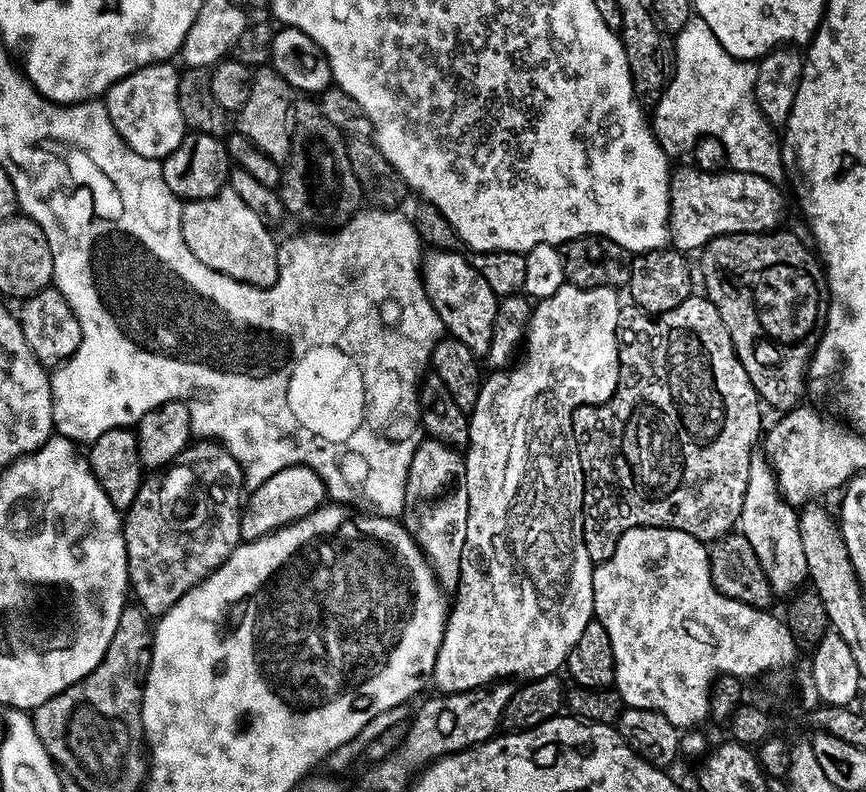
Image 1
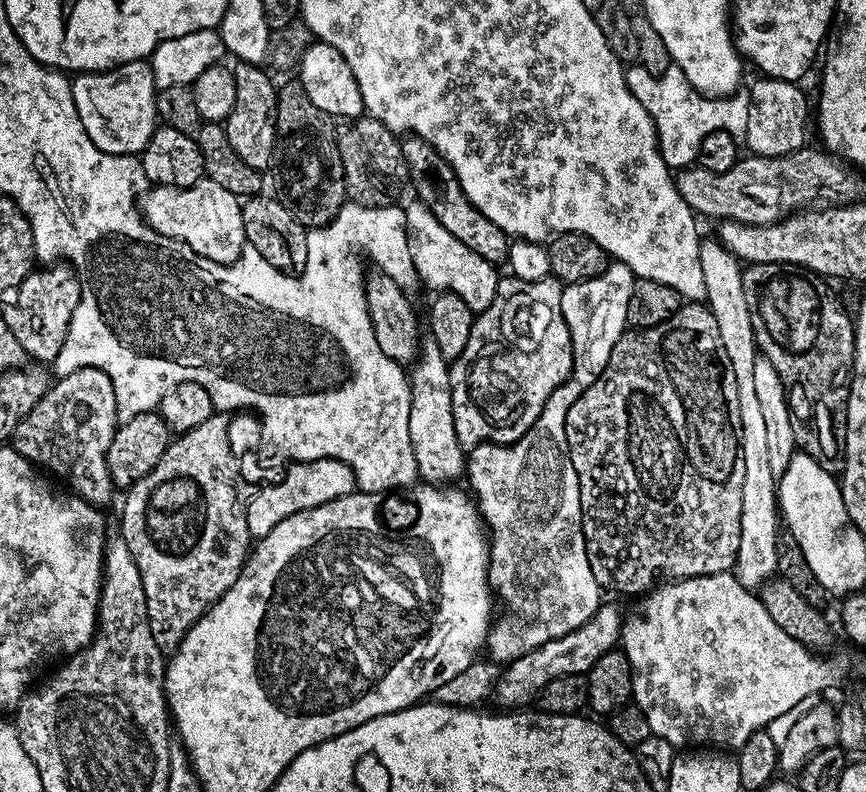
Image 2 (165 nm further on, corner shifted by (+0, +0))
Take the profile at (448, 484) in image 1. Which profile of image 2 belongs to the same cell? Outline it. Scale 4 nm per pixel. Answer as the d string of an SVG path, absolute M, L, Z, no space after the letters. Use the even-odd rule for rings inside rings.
M430 334L425 335L420 342L420 354L410 368L410 387L412 389L410 394L410 442L414 446L414 458L419 479L437 486L456 482L456 479L459 476L461 479L466 472L466 449L458 442L458 434L454 430L449 367L449 361L442 358L442 350L438 350L438 342L434 342Z

